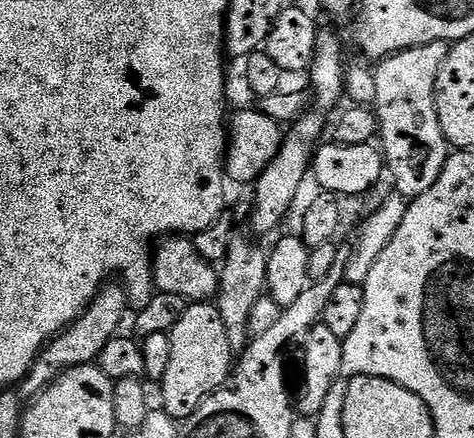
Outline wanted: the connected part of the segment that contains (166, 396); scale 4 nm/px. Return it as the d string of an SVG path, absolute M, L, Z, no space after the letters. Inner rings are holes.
M211 303L188 304L179 322L171 328L170 335L173 352L169 358L169 371L165 371L161 382L161 408L172 419L186 419L194 415L210 393L225 384L233 368L233 354L225 336L225 323L221 323L218 308Z

